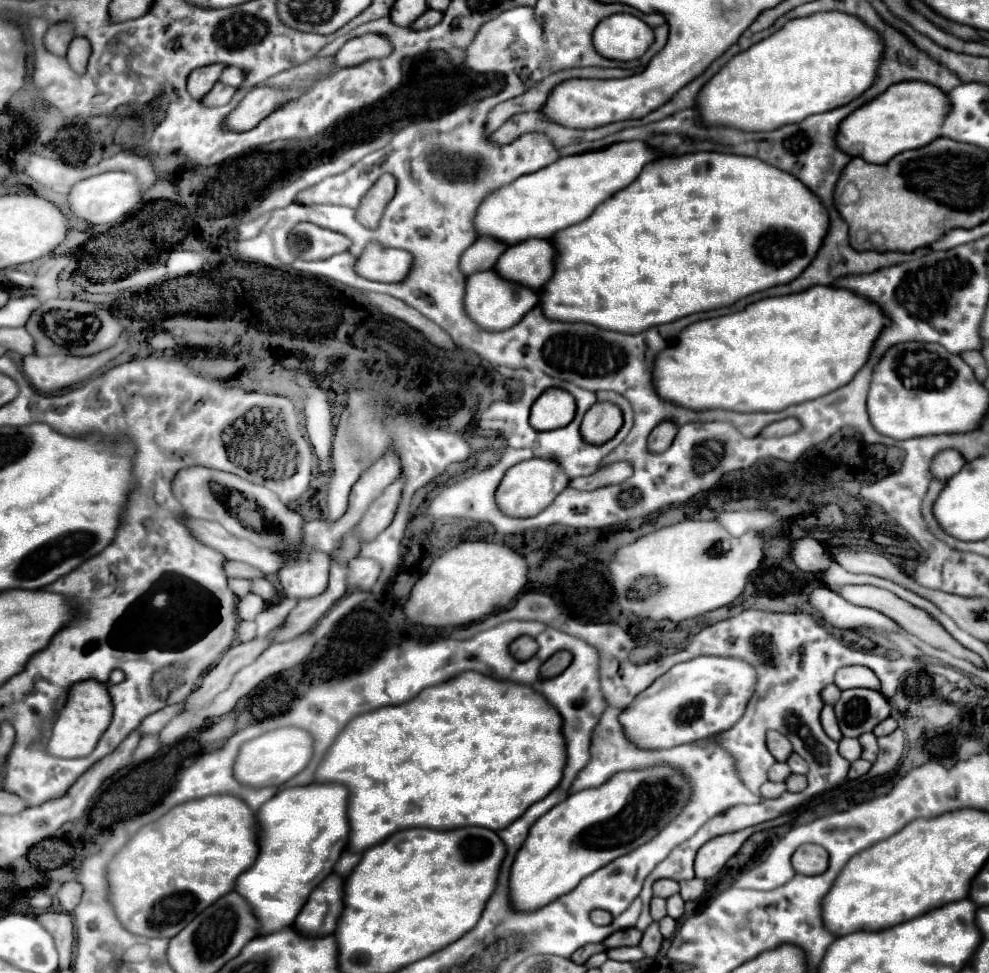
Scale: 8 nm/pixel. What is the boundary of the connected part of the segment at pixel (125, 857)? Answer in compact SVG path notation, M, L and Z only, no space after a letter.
M218 794L178 804L162 818L142 826L126 846L114 854L106 868L108 902L128 932L144 938L172 938L204 908L232 890L236 876L254 864L256 848L254 812L240 798Z

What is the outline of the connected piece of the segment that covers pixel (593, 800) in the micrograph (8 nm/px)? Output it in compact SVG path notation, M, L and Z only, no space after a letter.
M670 766L618 772L598 788L570 794L564 802L556 804L550 812L546 812L542 818L538 818L532 824L526 842L518 850L514 864L510 868L512 872L508 882L508 896L510 896L512 910L536 912L544 908L544 904L550 904L560 896L572 892L572 888L576 888L584 876L596 872L598 868L606 866L610 860L622 854L628 854L640 844L652 840L656 832L660 832L682 810L686 800L688 800L688 786L682 780L682 776L674 772Z

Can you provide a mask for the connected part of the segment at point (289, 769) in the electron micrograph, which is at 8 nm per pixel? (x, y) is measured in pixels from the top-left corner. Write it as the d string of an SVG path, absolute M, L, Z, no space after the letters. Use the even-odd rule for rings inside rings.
M278 728L272 732L266 732L254 740L248 740L240 746L238 758L232 766L234 778L250 788L262 788L262 786L280 786L292 776L296 776L310 760L312 756L312 738L306 730L300 728Z

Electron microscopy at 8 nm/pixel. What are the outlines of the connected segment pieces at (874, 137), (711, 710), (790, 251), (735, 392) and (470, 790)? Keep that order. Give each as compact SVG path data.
M900 82L884 90L880 96L856 108L844 118L834 136L836 146L852 156L870 164L886 164L892 156L922 148L940 136L940 126L948 114L948 100L942 90L926 82Z
M700 656L672 666L664 676L656 678L636 700L618 716L628 742L644 750L674 748L704 740L728 730L746 708L754 692L756 672L738 658Z
M694 152L694 154L684 154L684 156L662 156L660 160L654 160L644 166L640 176L620 192L612 194L608 200L604 200L592 216L586 220L568 226L560 232L556 232L550 242L556 250L554 258L554 276L544 284L544 288L538 290L540 300L538 306L542 308L544 316L550 320L560 320L568 324L596 324L596 328L608 328L616 332L642 332L652 326L668 324L678 318L684 318L694 312L706 312L712 308L722 308L730 306L740 298L746 298L748 294L768 290L778 284L786 284L800 276L800 272L812 262L816 256L816 250L822 244L822 238L828 228L828 216L818 198L808 192L808 188L790 176L784 170L778 170L760 158L750 158L750 156L736 156L736 154L720 154L720 152Z
M812 286L798 294L764 298L740 312L686 326L676 336L678 342L656 354L652 384L662 400L698 412L712 408L730 412L778 412L848 384L868 360L870 348L884 326L884 314L876 304L842 288Z
M462 672L460 676L440 684L422 690L414 700L398 706L384 706L366 714L360 714L352 718L350 724L338 734L334 744L326 750L314 780L322 784L342 784L348 790L348 822L350 822L350 840L348 850L364 852L366 848L384 842L394 832L406 830L406 828L432 828L432 830L452 830L452 828L464 828L464 826L482 826L488 830L504 830L508 824L512 824L528 806L542 800L548 792L552 792L562 776L562 768L566 764L566 748L564 738L560 732L562 718L560 714L544 700L544 696L538 696L532 688L520 686L514 682L500 682L490 676L482 676L478 672Z

